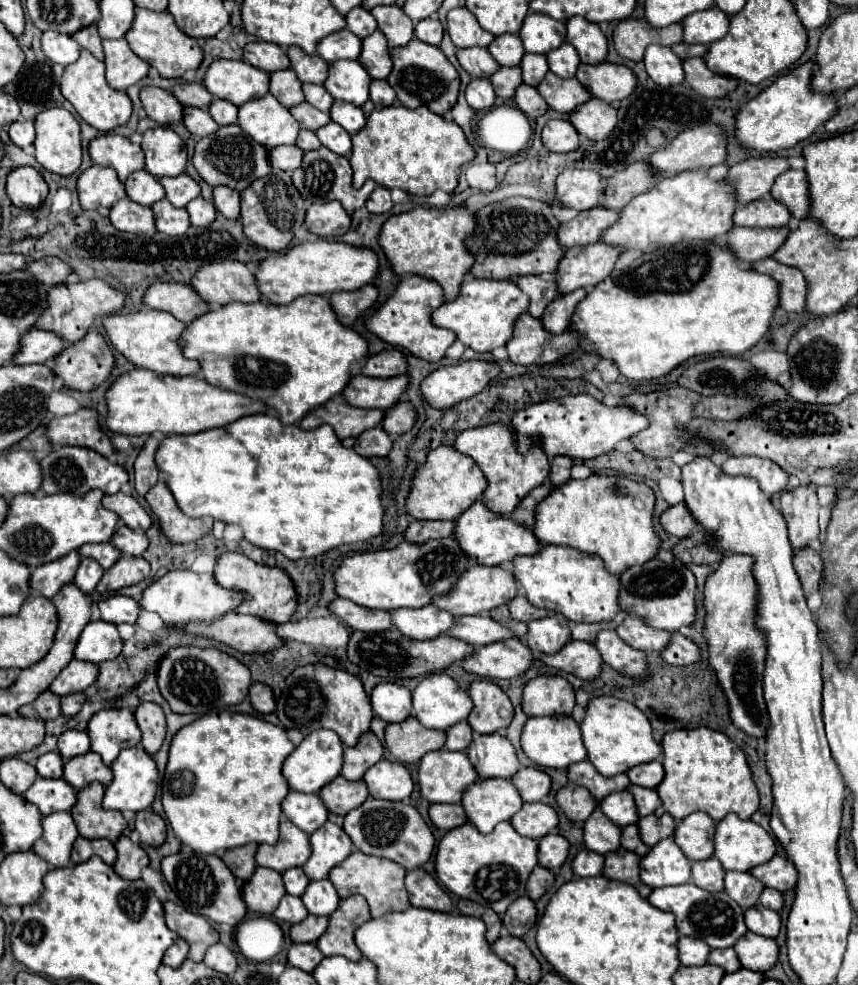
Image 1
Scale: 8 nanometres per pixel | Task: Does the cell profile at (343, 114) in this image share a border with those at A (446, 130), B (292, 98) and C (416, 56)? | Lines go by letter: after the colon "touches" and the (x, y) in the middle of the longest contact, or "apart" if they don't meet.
A: touches (361, 127)
B: apart
C: apart

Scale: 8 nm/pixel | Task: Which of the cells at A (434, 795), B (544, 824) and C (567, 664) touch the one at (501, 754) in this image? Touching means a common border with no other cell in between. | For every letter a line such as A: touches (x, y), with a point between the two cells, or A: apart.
A: touches (472, 764)
B: apart
C: apart

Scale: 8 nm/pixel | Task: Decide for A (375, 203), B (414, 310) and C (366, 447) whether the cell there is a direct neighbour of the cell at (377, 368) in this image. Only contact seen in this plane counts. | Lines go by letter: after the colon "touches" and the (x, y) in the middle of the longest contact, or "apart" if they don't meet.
A: apart
B: touches (396, 347)
C: apart

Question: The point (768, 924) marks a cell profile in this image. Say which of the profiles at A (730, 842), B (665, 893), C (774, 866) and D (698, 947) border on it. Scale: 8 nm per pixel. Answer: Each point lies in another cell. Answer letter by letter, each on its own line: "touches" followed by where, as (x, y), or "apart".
A: apart
B: touches (744, 920)
C: apart
D: apart

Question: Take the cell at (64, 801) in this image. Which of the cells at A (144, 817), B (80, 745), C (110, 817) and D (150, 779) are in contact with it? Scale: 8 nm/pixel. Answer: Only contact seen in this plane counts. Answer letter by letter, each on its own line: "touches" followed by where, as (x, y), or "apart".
A: apart
B: apart
C: touches (75, 802)
D: apart

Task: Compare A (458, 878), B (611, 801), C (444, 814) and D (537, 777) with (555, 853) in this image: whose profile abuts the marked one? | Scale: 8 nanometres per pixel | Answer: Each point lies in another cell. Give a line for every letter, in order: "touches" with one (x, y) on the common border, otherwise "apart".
A: touches (537, 852)
B: apart
C: apart
D: apart

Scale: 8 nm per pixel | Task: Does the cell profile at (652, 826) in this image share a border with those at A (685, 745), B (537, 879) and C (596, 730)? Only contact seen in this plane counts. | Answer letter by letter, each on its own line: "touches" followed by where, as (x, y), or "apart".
A: touches (668, 813)
B: apart
C: apart

